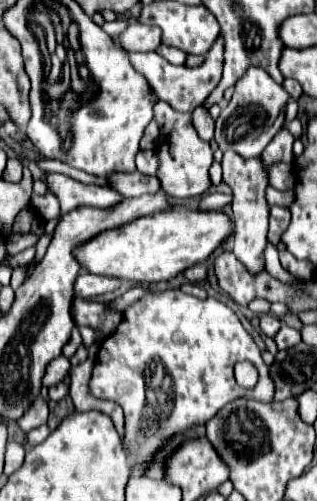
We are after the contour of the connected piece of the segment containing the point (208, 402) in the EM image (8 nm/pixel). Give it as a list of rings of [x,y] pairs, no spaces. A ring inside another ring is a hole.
[[[167,289],[163,293],[145,293],[139,301],[129,305],[123,313],[119,327],[101,343],[97,361],[91,373],[89,391],[93,397],[115,401],[125,411],[125,441],[123,447],[133,459],[135,467],[143,467],[153,453],[163,445],[163,439],[191,427],[193,423],[205,423],[223,405],[237,397],[249,397],[257,401],[271,401],[273,381],[269,367],[263,363],[259,347],[251,335],[243,329],[237,315],[221,301],[197,299],[181,289]],[[249,361],[259,371],[259,383],[253,389],[237,385],[233,367],[235,363]]]

